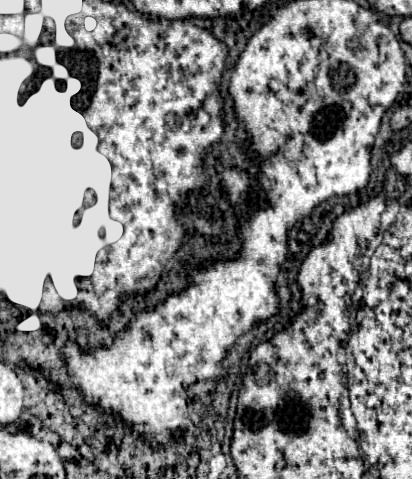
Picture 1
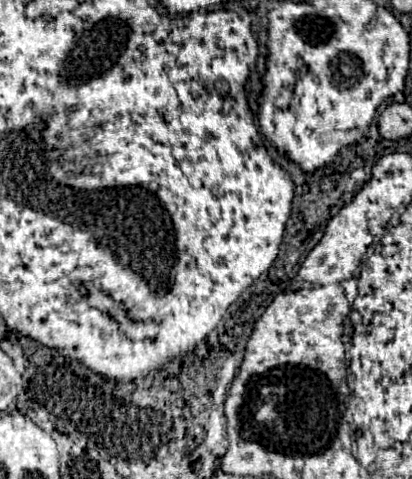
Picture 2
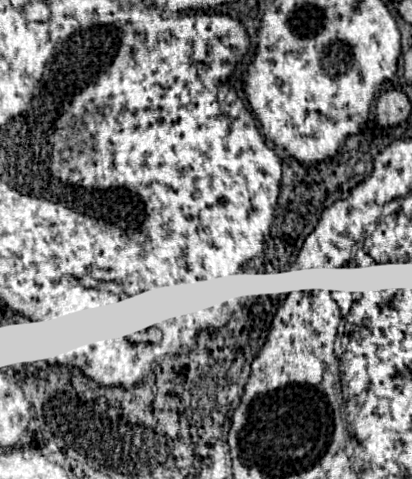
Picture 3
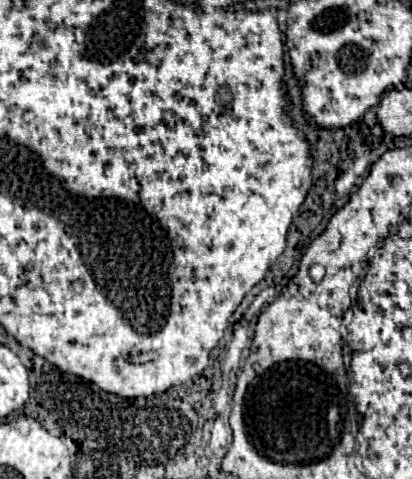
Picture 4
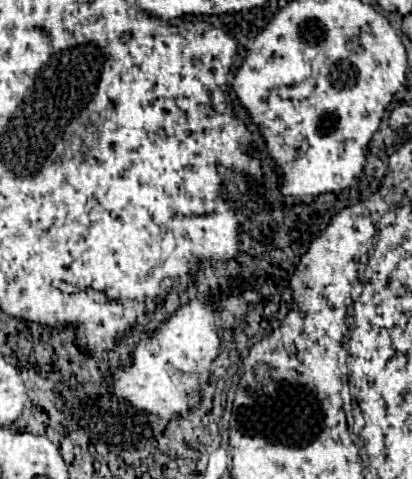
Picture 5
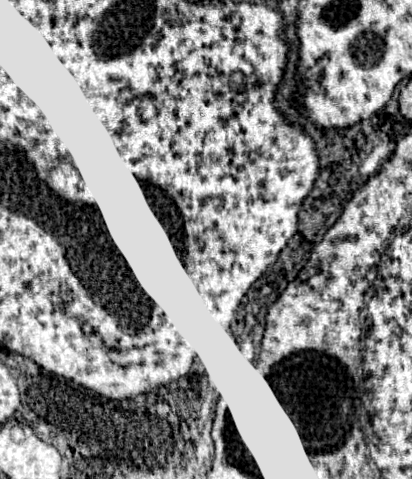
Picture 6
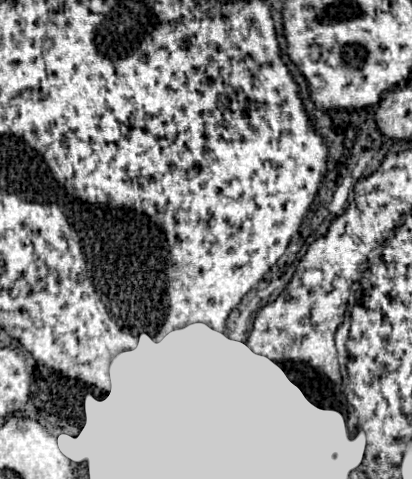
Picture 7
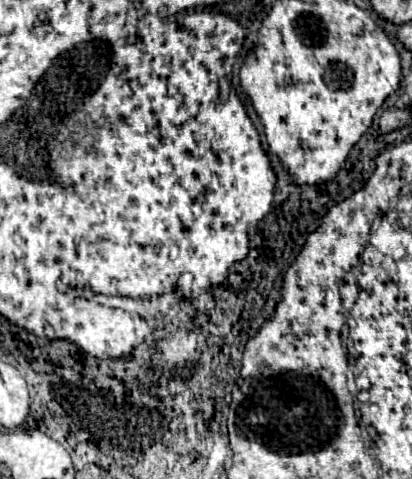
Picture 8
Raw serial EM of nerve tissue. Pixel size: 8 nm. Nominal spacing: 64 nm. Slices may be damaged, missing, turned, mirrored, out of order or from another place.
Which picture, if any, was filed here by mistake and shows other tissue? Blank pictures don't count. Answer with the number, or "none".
none

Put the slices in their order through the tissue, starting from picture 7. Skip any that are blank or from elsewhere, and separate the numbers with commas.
7, 4, 6, 2, 3, 8, 5, 1

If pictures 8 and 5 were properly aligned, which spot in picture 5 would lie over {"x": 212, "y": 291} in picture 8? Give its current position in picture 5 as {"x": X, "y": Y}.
{"x": 210, "y": 295}

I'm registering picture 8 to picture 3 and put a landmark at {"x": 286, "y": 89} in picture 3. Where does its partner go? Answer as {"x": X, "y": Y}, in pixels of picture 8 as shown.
{"x": 293, "y": 94}

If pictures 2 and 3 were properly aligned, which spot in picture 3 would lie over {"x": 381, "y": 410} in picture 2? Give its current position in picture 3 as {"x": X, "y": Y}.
{"x": 375, "y": 410}

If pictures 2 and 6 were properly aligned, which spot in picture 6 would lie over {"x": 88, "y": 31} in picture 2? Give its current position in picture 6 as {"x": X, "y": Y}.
{"x": 107, "y": 15}

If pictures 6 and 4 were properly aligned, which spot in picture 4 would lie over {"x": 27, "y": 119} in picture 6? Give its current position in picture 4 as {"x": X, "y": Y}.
{"x": 42, "y": 108}

